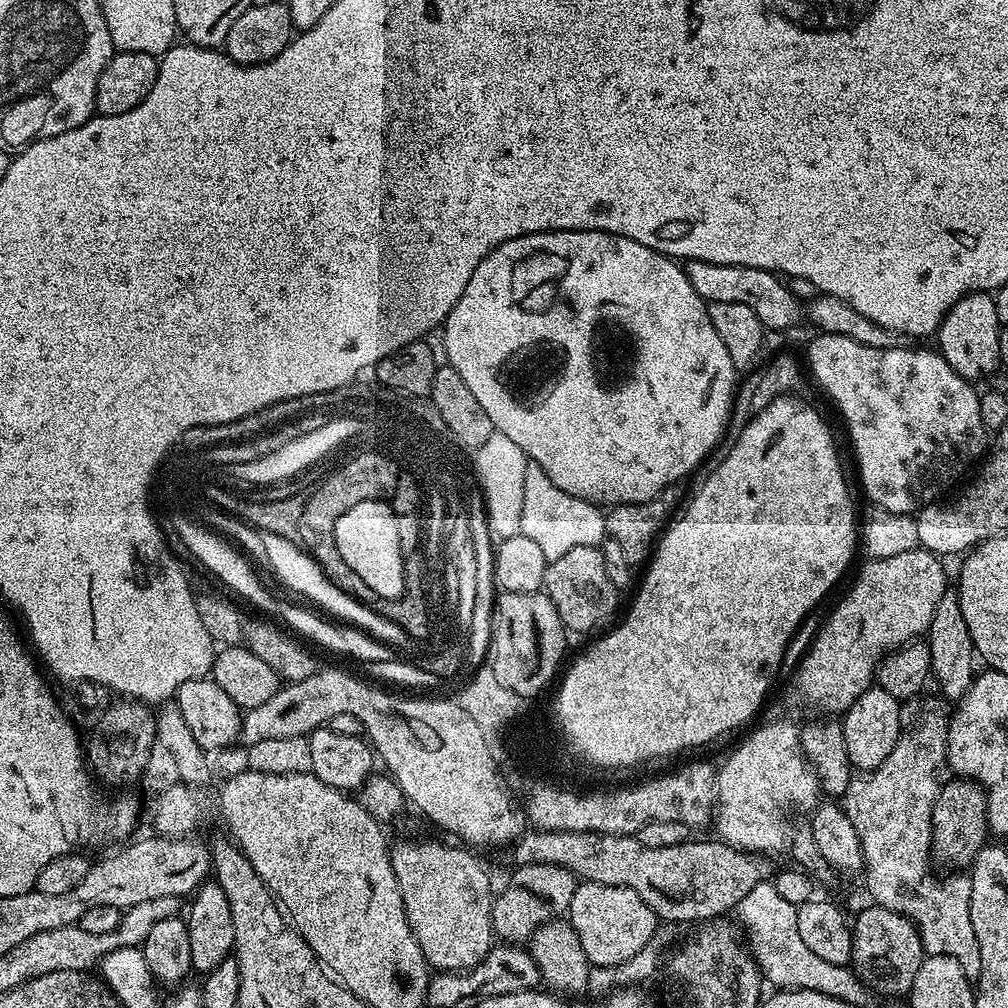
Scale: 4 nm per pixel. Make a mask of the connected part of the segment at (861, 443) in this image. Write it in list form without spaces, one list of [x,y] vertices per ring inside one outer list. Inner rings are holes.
[[[825,332],[809,342],[806,368],[810,376],[812,371],[817,386],[836,403],[852,439],[860,484],[877,509],[919,513],[921,508],[939,501],[940,495],[985,451],[986,431],[979,413],[978,392],[948,365],[939,351],[915,346],[878,350]]]

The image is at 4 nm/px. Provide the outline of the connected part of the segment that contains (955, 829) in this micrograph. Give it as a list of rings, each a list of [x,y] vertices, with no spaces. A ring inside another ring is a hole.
[[[952,778],[949,784],[941,783],[932,811],[932,846],[938,853],[939,859],[941,856],[952,864],[971,865],[989,840],[986,789],[975,780],[967,778]]]

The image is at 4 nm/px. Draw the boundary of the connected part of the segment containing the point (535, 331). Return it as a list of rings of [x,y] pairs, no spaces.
[[[535,232],[498,246],[478,262],[478,270],[474,270],[470,282],[466,282],[462,298],[458,298],[454,310],[450,310],[444,319],[443,332],[447,363],[462,374],[462,382],[470,386],[474,398],[478,398],[478,406],[486,410],[493,429],[506,435],[515,445],[522,446],[529,461],[542,466],[546,478],[550,478],[558,490],[566,490],[566,494],[574,494],[574,498],[588,500],[597,506],[641,504],[653,500],[665,488],[680,482],[676,480],[696,471],[721,443],[720,435],[730,424],[738,370],[734,362],[730,362],[730,353],[722,338],[718,338],[714,322],[710,322],[708,304],[698,290],[690,286],[687,271],[673,257],[664,256],[630,238],[612,236],[609,232]]]

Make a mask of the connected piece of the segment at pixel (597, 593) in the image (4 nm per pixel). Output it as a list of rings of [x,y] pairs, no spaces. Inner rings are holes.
[[[574,546],[562,558],[551,561],[544,572],[542,591],[554,602],[554,610],[558,610],[558,618],[569,633],[598,627],[615,610],[618,596],[614,582],[606,575],[604,553],[597,546]]]

